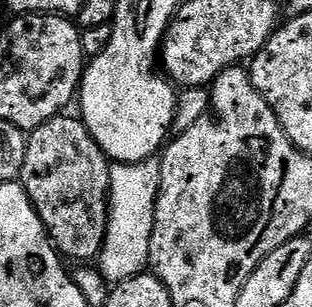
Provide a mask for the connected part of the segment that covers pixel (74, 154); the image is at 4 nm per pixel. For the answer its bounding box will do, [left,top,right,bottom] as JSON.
[19,114,111,262]

